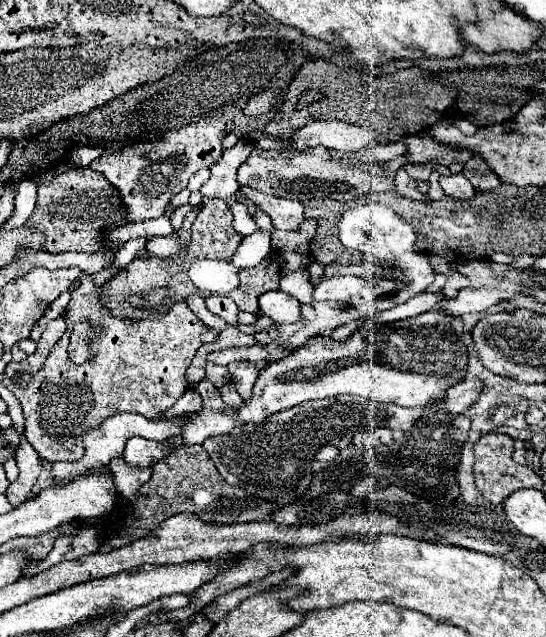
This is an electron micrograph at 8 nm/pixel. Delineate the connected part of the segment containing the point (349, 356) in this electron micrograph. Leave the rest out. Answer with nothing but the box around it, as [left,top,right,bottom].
[177,311,467,445]

